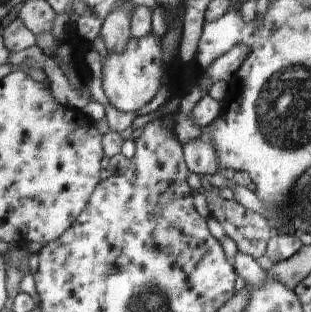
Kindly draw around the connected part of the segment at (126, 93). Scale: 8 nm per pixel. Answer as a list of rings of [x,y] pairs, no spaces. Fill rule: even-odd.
[[[150,34],[144,38],[131,37],[128,50],[124,54],[110,53],[104,63],[103,86],[112,105],[124,112],[145,110],[147,102],[157,99],[162,89],[160,78],[160,58],[162,38]]]

